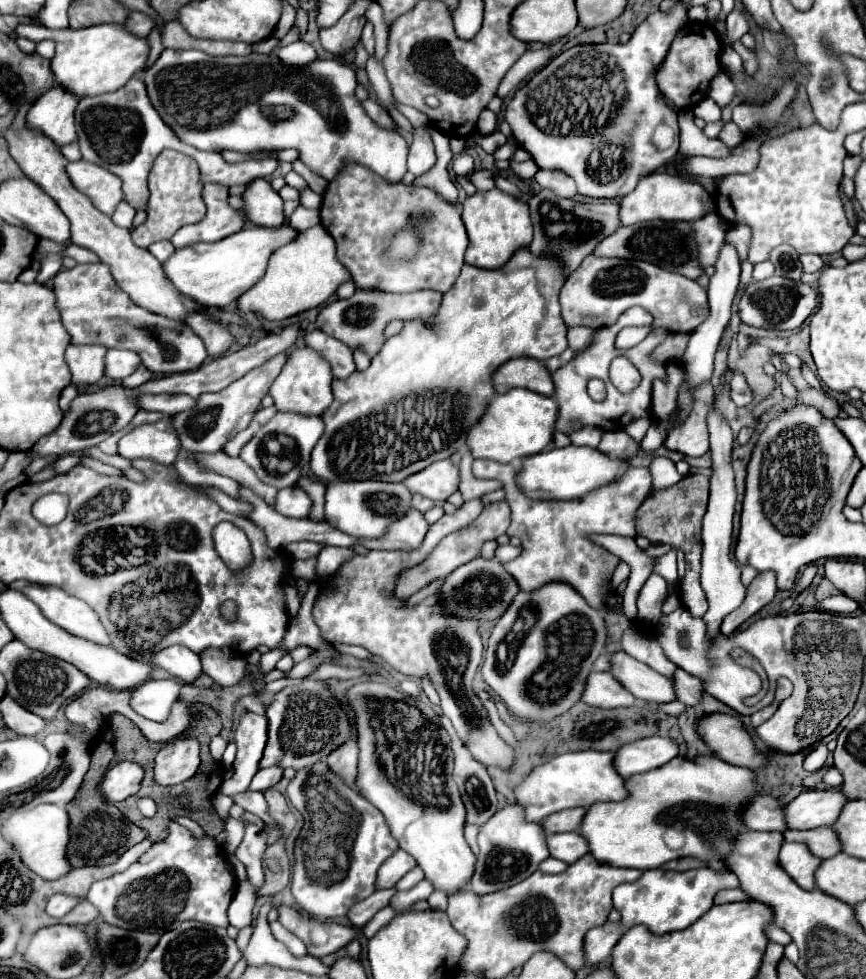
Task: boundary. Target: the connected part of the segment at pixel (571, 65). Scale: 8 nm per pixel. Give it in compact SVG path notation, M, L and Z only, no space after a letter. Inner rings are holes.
M677 2L671 10L655 12L639 24L627 44L573 46L571 50L555 56L513 96L507 106L505 120L509 122L517 144L533 156L539 168L565 170L571 178L575 178L577 192L583 196L621 198L633 192L641 176L671 162L679 150L677 112L663 100L655 74L661 68L675 34L685 22L687 8ZM657 126L669 126L673 130L673 144L669 148L661 150L653 144Z

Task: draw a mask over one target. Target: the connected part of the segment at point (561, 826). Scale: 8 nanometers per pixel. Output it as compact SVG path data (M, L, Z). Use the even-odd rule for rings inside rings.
M569 808L569 810L555 812L555 814L551 814L551 816L547 816L547 818L543 820L543 828L545 828L547 834L579 830L585 812L587 812L585 808Z

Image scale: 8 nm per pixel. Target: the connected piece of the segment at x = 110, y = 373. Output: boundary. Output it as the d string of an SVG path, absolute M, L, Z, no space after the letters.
M115 348L107 350L107 354L105 354L105 378L123 380L123 378L131 376L139 364L141 364L141 360L131 350L115 350Z

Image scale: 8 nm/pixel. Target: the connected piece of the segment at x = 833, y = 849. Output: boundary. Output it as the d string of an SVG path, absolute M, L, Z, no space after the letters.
M813 828L813 830L787 830L783 832L787 842L805 842L811 854L817 858L833 858L841 852L841 840L833 828Z

